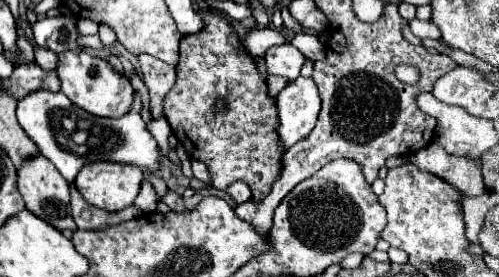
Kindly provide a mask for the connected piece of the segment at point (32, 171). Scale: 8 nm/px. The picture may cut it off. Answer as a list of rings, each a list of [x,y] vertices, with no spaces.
[[[40,153],[32,155],[32,159],[24,159],[24,165],[20,165],[20,169],[18,169],[18,189],[22,193],[26,209],[32,211],[36,217],[48,221],[58,231],[76,229],[76,225],[72,221],[72,215],[70,215],[68,183],[56,171],[56,167],[52,167],[52,163],[48,163],[48,159],[44,159]]]

